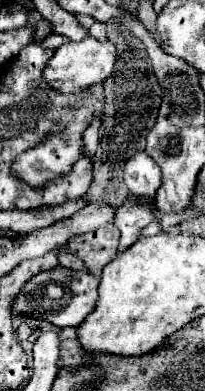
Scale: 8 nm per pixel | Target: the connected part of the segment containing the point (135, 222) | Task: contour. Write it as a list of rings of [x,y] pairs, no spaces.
[[[130,195],[122,207],[118,207],[114,225],[120,229],[120,249],[130,247],[140,237],[150,237],[160,233],[160,219],[156,213],[156,199],[150,197],[136,197]]]

